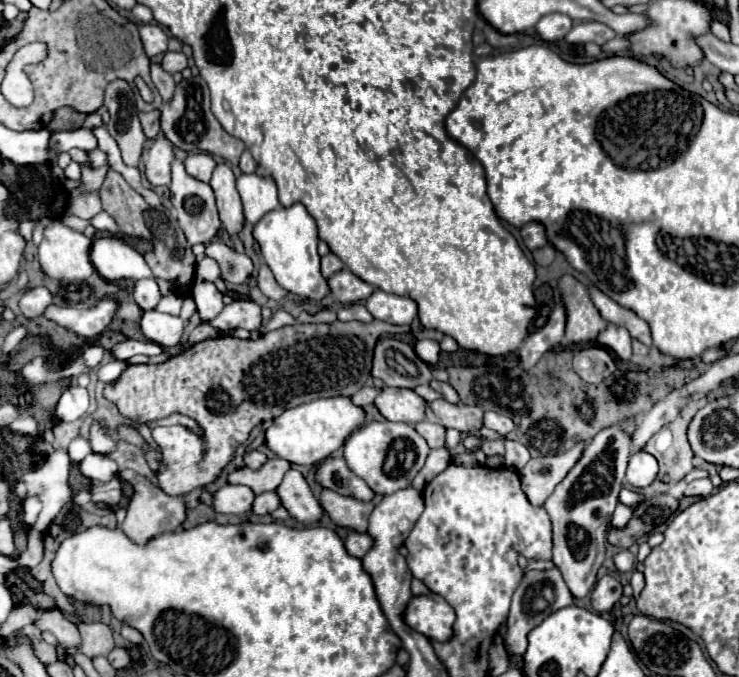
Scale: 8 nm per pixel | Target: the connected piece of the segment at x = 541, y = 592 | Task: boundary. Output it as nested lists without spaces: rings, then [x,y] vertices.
[[[557,567],[547,569],[547,571],[525,571],[521,577],[521,583],[517,587],[517,591],[513,593],[513,601],[511,601],[511,611],[507,617],[507,643],[511,647],[513,653],[523,655],[527,649],[527,633],[539,625],[545,617],[549,617],[551,613],[555,613],[561,607],[567,607],[573,603],[573,595],[561,575],[561,571]]]

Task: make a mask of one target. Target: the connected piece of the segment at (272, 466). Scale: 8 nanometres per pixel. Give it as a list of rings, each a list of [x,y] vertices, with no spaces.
[[[267,459],[261,469],[241,467],[241,469],[231,471],[227,475],[227,481],[247,485],[253,489],[255,495],[261,495],[265,491],[275,491],[279,487],[279,483],[283,481],[285,473],[289,471],[289,467],[291,465],[283,459]]]

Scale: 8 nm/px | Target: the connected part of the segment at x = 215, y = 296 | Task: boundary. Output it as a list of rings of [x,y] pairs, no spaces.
[[[209,281],[195,285],[191,289],[191,297],[195,299],[197,313],[199,313],[199,317],[201,317],[203,323],[213,321],[223,311],[223,295]]]

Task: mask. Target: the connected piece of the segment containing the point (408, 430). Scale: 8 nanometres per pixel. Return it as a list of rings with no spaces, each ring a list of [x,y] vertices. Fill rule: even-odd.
[[[373,421],[357,429],[345,441],[345,461],[349,469],[359,475],[373,493],[391,495],[399,489],[411,485],[419,469],[425,465],[429,445],[409,423],[391,423],[391,421]]]

